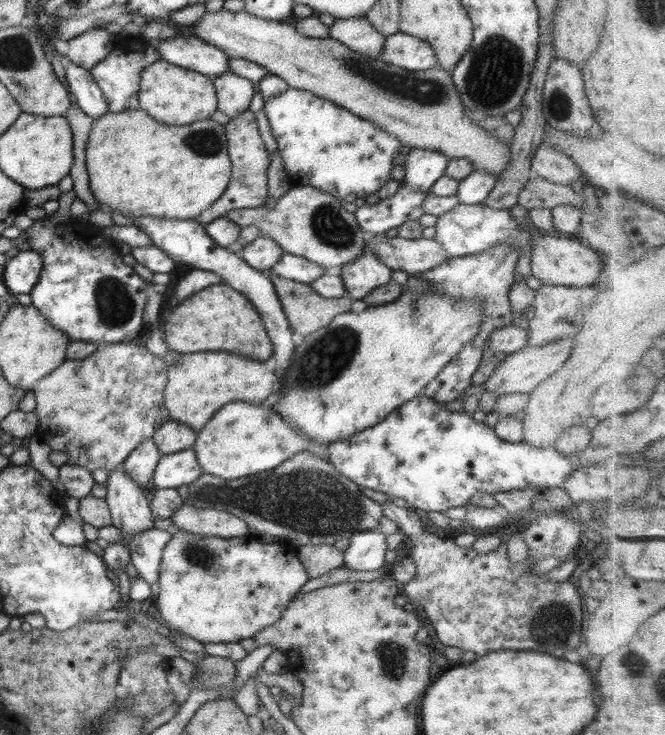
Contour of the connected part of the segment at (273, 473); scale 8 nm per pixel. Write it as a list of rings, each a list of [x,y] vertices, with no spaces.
[[[300,451],[286,458],[272,470],[226,480],[203,473],[193,484],[188,485],[188,497],[182,500],[182,506],[192,505],[200,508],[215,508],[242,518],[249,526],[249,535],[266,544],[280,543],[294,549],[306,545],[332,546],[336,540],[349,539],[353,533],[379,528],[382,518],[382,505],[368,498],[360,485],[342,476],[330,461],[323,460],[309,451]]]

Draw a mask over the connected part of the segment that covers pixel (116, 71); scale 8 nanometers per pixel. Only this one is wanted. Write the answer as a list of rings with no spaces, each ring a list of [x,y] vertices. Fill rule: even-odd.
[[[119,38],[110,54],[89,70],[104,95],[107,110],[112,113],[120,113],[129,109],[139,110],[137,94],[140,88],[141,72],[146,66],[160,59],[162,55],[158,54],[154,43],[144,38]]]

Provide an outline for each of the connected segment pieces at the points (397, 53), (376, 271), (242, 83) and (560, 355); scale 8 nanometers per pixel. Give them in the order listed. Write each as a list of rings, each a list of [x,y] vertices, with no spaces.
[[[404,32],[385,36],[384,53],[380,59],[412,71],[439,66],[434,48],[428,42]]]
[[[365,247],[354,262],[344,264],[337,273],[341,276],[350,298],[362,300],[370,294],[370,290],[390,283],[393,270]]]
[[[226,72],[222,76],[212,77],[212,82],[215,86],[218,111],[234,119],[249,110],[252,98],[256,94],[251,80]]]
[[[564,337],[546,345],[539,347],[526,346],[518,352],[508,354],[508,358],[492,372],[490,379],[483,383],[484,392],[494,392],[498,396],[510,393],[532,394],[540,383],[552,378],[555,372],[565,365],[571,355],[571,348],[574,343],[575,337]]]

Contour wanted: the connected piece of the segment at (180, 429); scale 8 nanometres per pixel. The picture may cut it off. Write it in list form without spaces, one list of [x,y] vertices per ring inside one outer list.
[[[176,420],[162,423],[153,434],[154,444],[161,454],[174,454],[193,447],[198,431]]]

